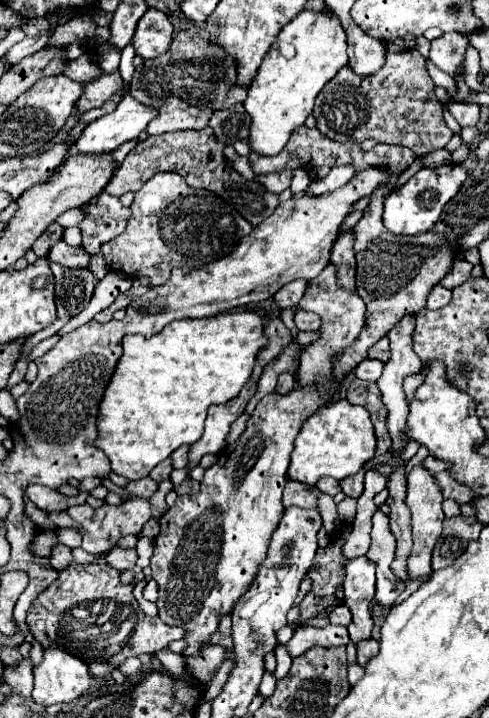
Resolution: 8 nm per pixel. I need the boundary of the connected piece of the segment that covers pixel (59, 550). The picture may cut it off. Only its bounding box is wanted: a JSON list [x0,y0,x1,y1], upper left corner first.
[50,543,74,571]

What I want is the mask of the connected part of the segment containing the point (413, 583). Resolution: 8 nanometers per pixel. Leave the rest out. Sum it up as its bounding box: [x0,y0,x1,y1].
[393,575,431,607]

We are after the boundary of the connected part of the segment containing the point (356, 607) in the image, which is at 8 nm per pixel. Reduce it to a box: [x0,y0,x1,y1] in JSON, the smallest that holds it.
[344,555,376,645]

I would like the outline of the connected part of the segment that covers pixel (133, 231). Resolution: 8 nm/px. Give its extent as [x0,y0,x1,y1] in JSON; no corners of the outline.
[102,171,252,285]

